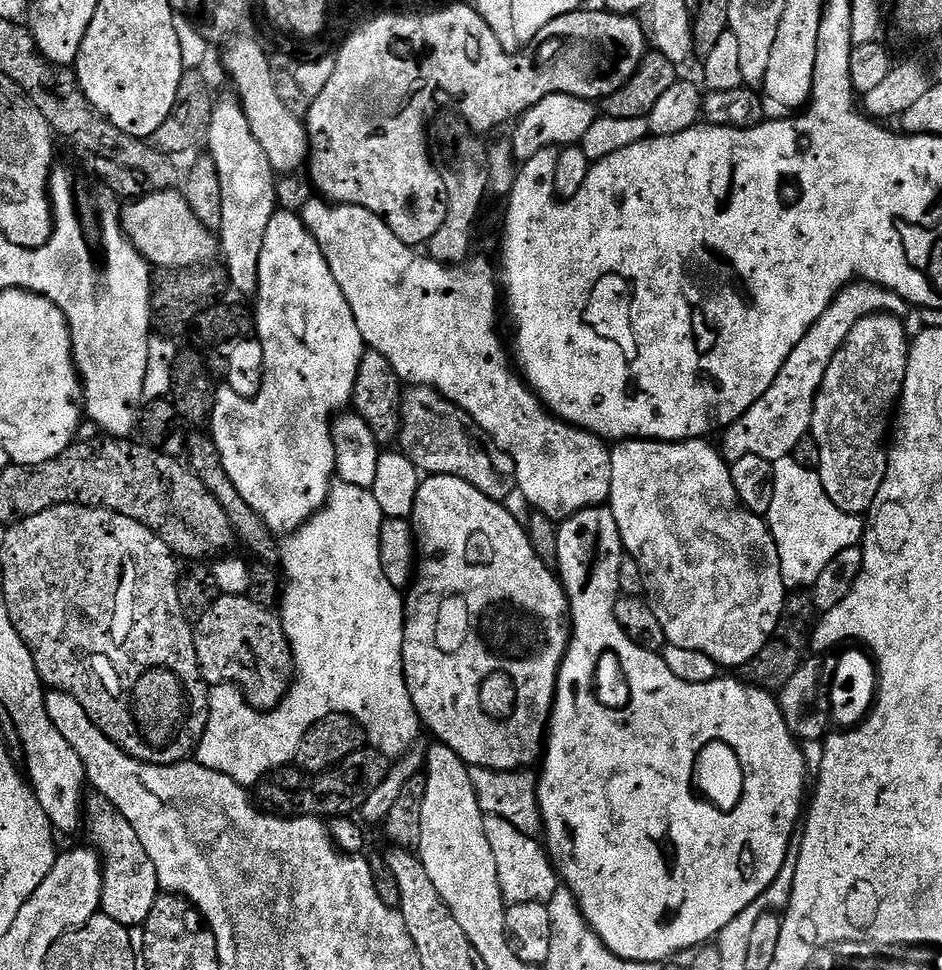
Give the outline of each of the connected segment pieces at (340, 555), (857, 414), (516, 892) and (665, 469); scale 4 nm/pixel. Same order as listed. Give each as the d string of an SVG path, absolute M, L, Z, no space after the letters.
M333 483L328 491L328 500L319 512L315 512L298 531L291 533L283 541L280 550L282 561L282 595L278 605L278 615L284 634L288 639L288 645L292 651L292 667L294 669L294 679L288 693L284 695L284 700L276 708L271 710L250 710L248 701L244 698L244 693L233 684L213 684L208 694L208 725L204 731L204 736L200 740L200 745L195 750L194 759L196 763L206 766L210 770L218 770L234 782L245 786L256 786L261 783L269 774L291 765L298 754L298 744L319 720L326 718L330 714L342 714L351 720L357 720L364 734L367 743L373 748L377 748L383 756L389 758L399 758L413 747L416 735L422 732L422 725L419 716L416 715L416 707L410 698L410 690L406 686L404 677L404 659L402 658L402 646L404 645L404 601L401 589L390 586L386 574L382 570L380 561L380 531L384 525L386 517L382 512L382 507L378 506L377 499L374 498L371 488L360 486L350 486L349 484Z
M889 314L864 316L850 330L849 337L830 362L830 370L826 370L826 378L822 378L822 386L816 392L810 436L815 440L820 455L818 473L831 502L844 512L867 513L886 478L890 421L894 416L894 405L904 389L908 369L910 332L908 336L904 323L901 317Z
M485 816L483 833L493 851L494 862L498 865L499 890L507 905L521 905L523 902L547 904L560 887L560 879L548 857L547 849L539 841L522 834L502 818Z
M707 439L698 440L682 440L679 442L665 442L662 440L621 440L612 448L612 494L610 497L610 507L614 514L614 522L618 522L618 530L620 537L624 543L624 550L627 555L634 558L634 562L638 562L638 570L642 570L642 582L644 583L644 596L648 601L648 605L654 610L654 615L658 617L658 622L662 622L662 630L664 631L665 641L674 646L682 646L686 650L699 650L701 654L710 654L710 658L714 658L714 662L719 664L721 669L736 668L743 669L746 662L750 662L750 658L754 658L754 654L758 654L758 650L762 650L762 646L766 646L766 642L772 639L776 634L776 627L780 625L780 615L783 614L786 607L784 595L786 589L782 582L782 574L780 573L780 563L778 562L778 546L776 539L772 536L772 529L765 517L755 516L753 512L748 511L744 507L744 503L738 498L738 494L734 490L734 482L732 481L732 470L729 461L725 460L719 451L716 452L708 445Z

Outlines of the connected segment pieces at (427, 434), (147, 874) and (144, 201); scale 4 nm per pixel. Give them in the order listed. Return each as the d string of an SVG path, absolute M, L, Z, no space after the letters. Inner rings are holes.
M408 386L403 389L400 397L398 448L421 473L430 476L462 478L462 482L470 482L470 486L474 486L474 490L482 490L482 494L486 494L486 498L491 500L503 502L514 489L516 475L514 461L481 428L476 427L474 418L470 418L470 414L466 414L466 410L462 410L432 388Z
M92 794L86 800L82 828L85 833L88 831L87 843L100 853L104 865L100 898L103 915L114 918L114 922L123 924L129 930L135 929L135 924L136 927L143 925L150 910L154 910L154 902L161 895L162 889L154 870L154 862L150 862L150 854L146 854L142 842L138 842L134 826L122 818L122 814L106 797Z
M152 190L135 202L123 205L124 213L118 219L132 245L142 253L149 265L156 270L175 270L207 265L221 251L217 233L210 230L194 214L183 191Z

